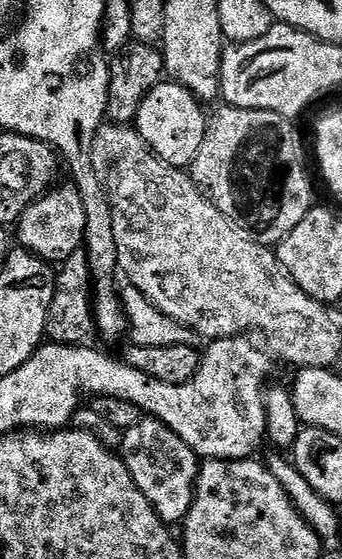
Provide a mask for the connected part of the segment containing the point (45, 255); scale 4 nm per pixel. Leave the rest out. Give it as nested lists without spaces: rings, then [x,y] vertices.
[[[73,184],[61,185],[33,201],[24,211],[21,219],[16,222],[17,244],[26,252],[35,253],[43,261],[51,263],[67,261],[71,255],[83,248],[86,239],[84,199],[80,199],[77,188]]]

